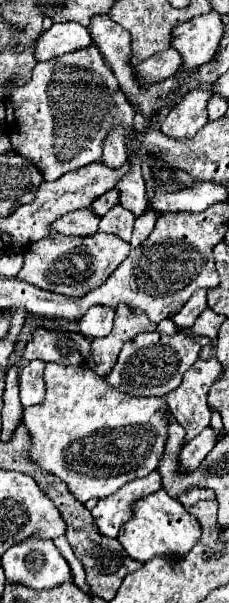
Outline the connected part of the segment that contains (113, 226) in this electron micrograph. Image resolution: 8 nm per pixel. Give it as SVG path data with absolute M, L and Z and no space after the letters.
M114 206L102 220L100 220L100 232L104 234L114 234L122 238L124 242L130 242L132 236L132 224L134 224L134 214L126 212L122 206Z

